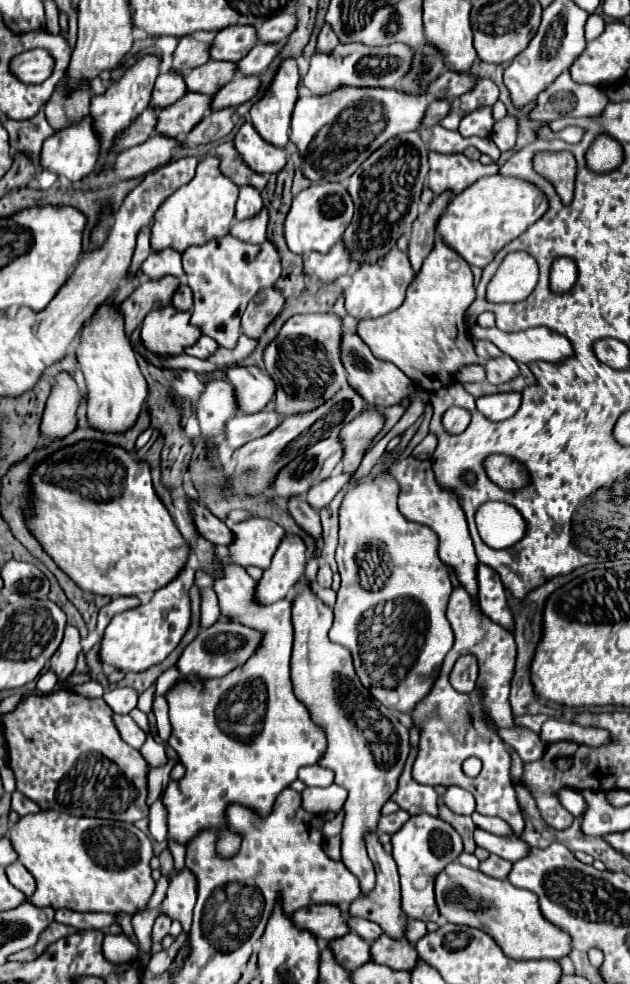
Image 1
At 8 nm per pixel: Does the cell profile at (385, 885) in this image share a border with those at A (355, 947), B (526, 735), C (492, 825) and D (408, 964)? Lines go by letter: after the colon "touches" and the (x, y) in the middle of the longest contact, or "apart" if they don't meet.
A: apart
B: apart
C: apart
D: touches (393, 936)

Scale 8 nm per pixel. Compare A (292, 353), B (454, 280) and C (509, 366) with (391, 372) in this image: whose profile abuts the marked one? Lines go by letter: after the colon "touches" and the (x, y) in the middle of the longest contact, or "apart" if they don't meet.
A: touches (342, 360)
B: touches (385, 360)
C: apart

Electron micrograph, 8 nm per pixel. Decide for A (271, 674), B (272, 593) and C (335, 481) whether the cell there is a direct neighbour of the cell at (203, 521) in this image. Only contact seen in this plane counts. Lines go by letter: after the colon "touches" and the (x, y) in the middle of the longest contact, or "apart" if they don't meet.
A: touches (194, 521)
B: apart
C: apart

